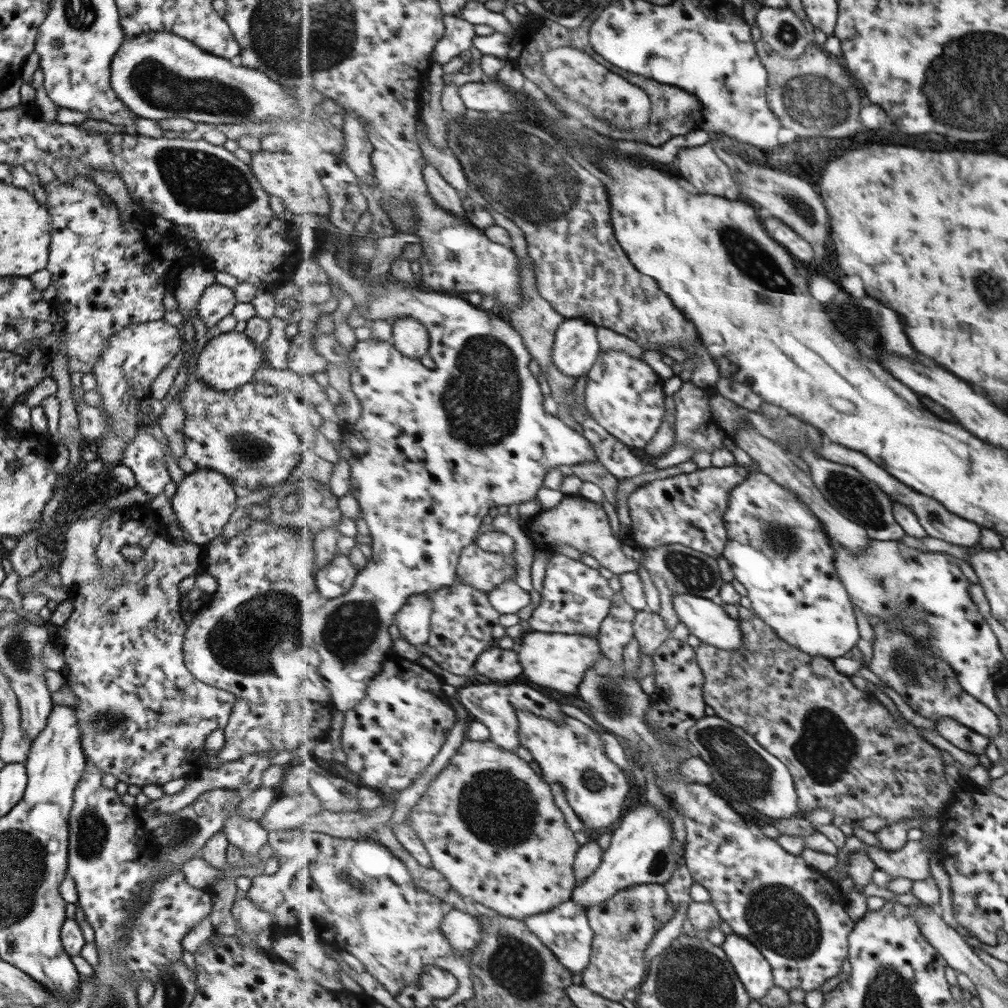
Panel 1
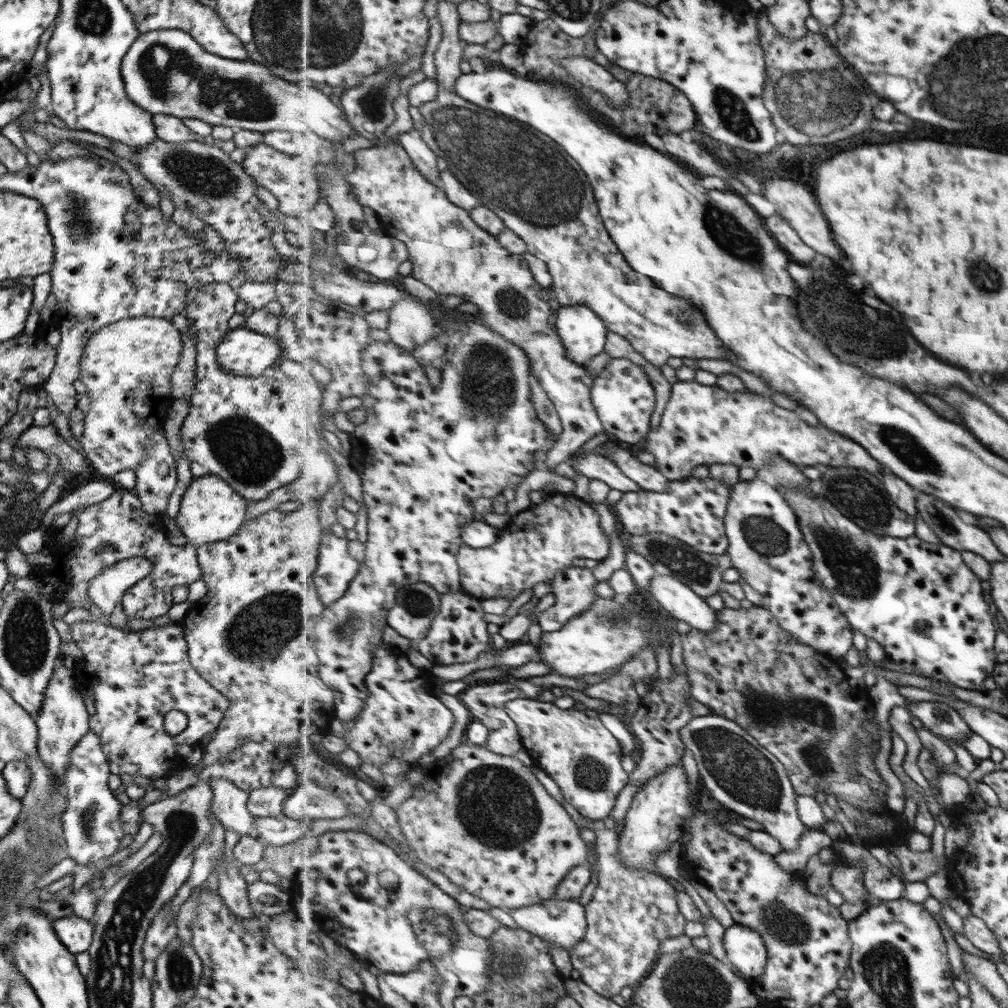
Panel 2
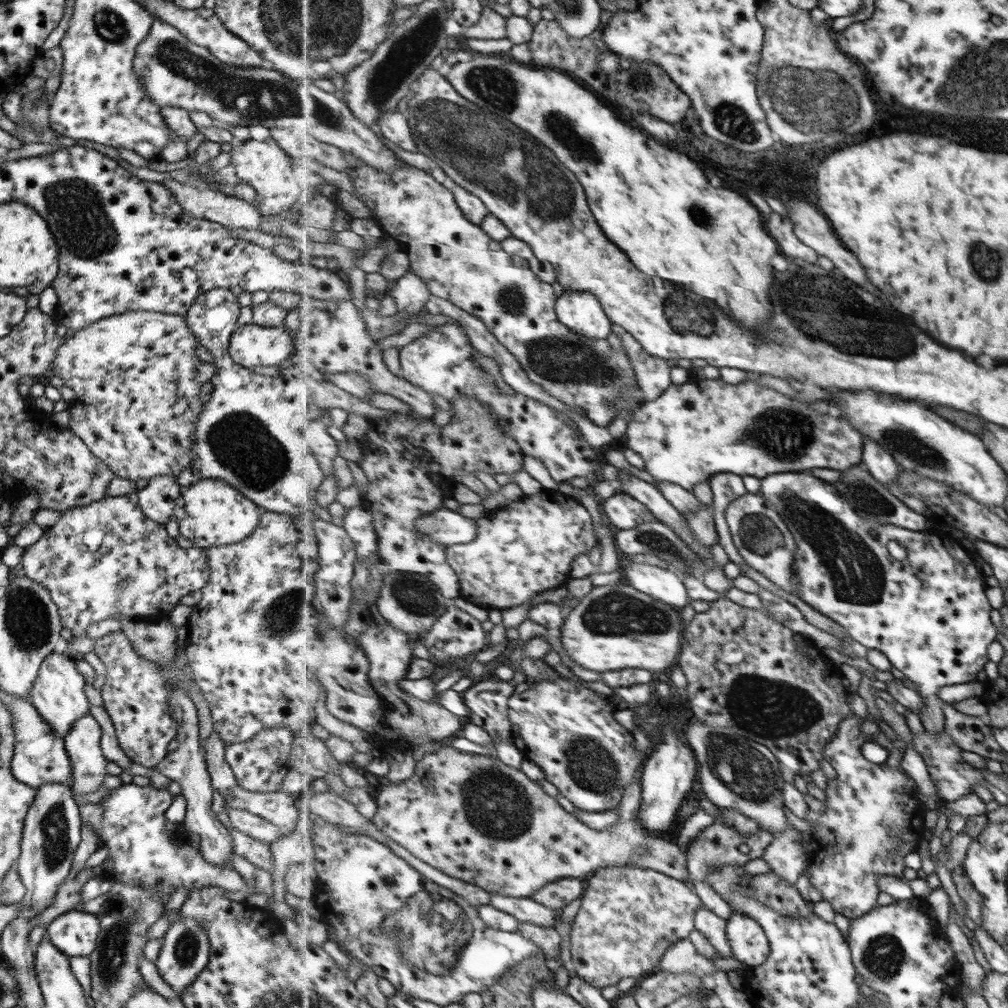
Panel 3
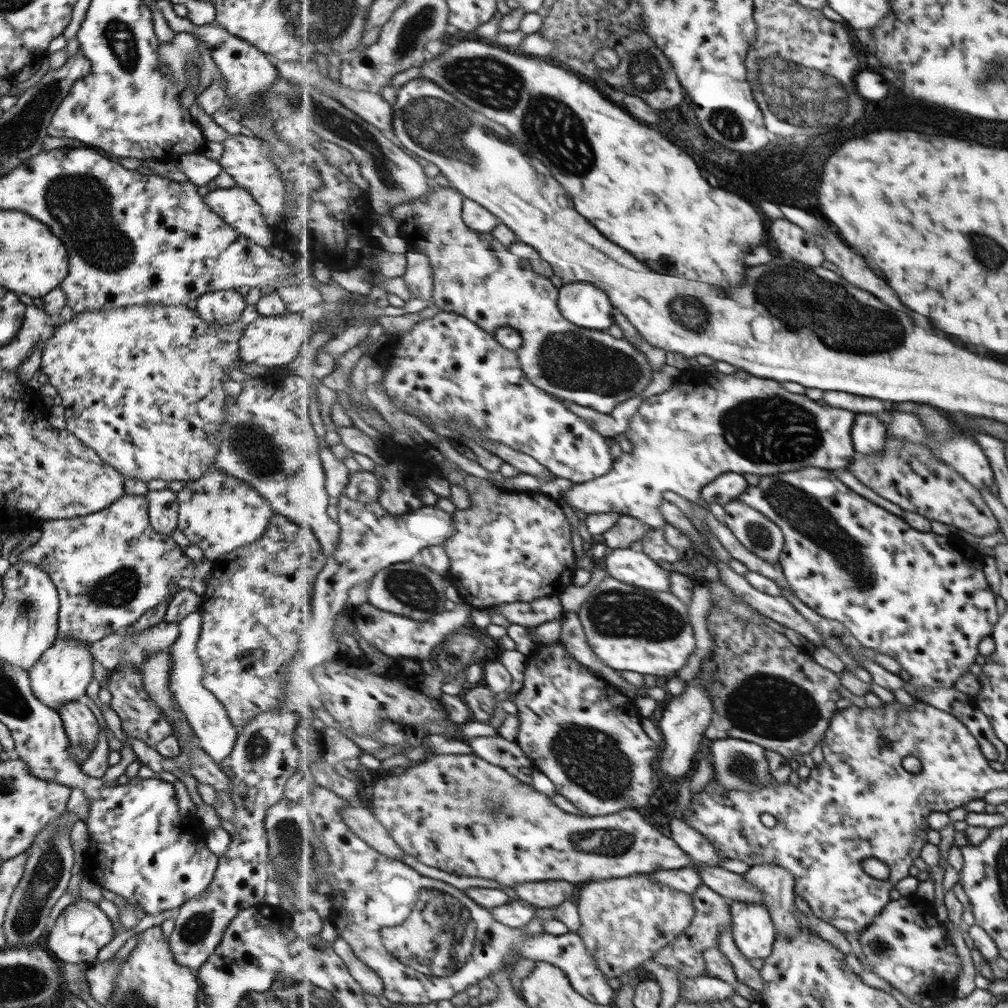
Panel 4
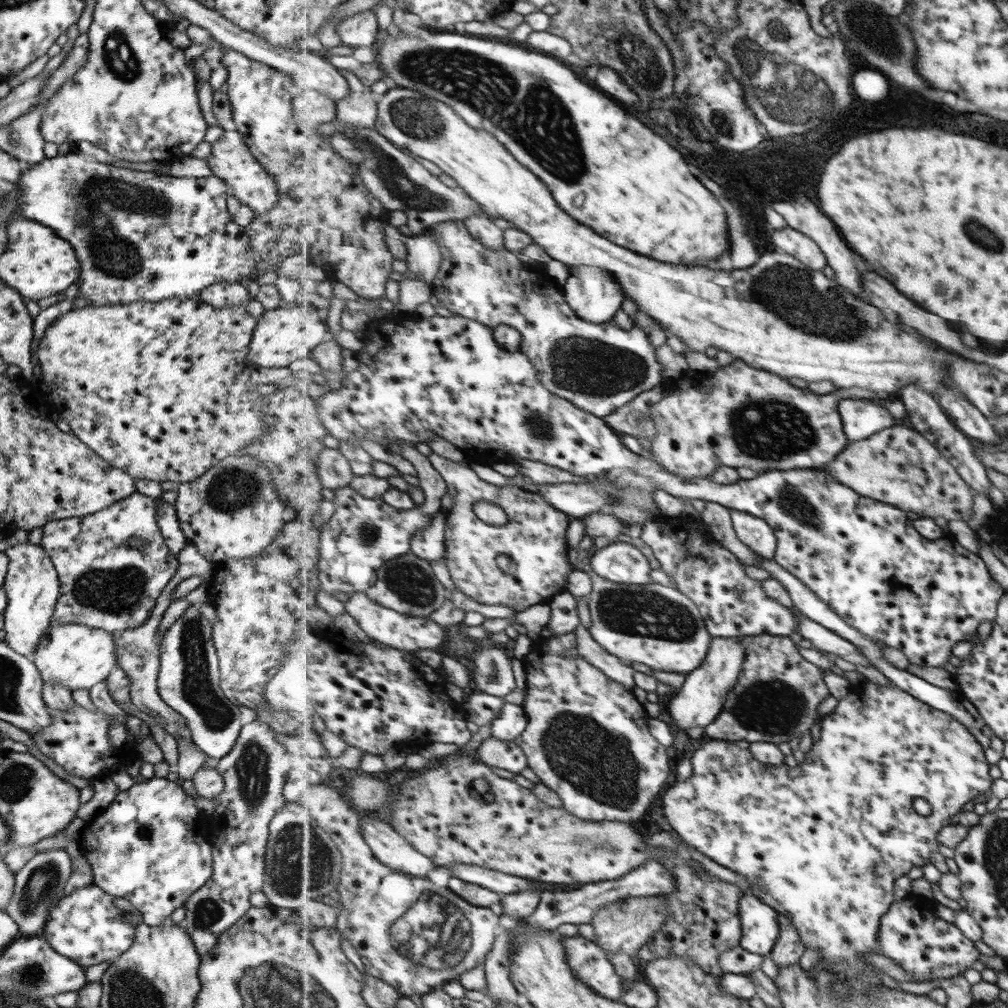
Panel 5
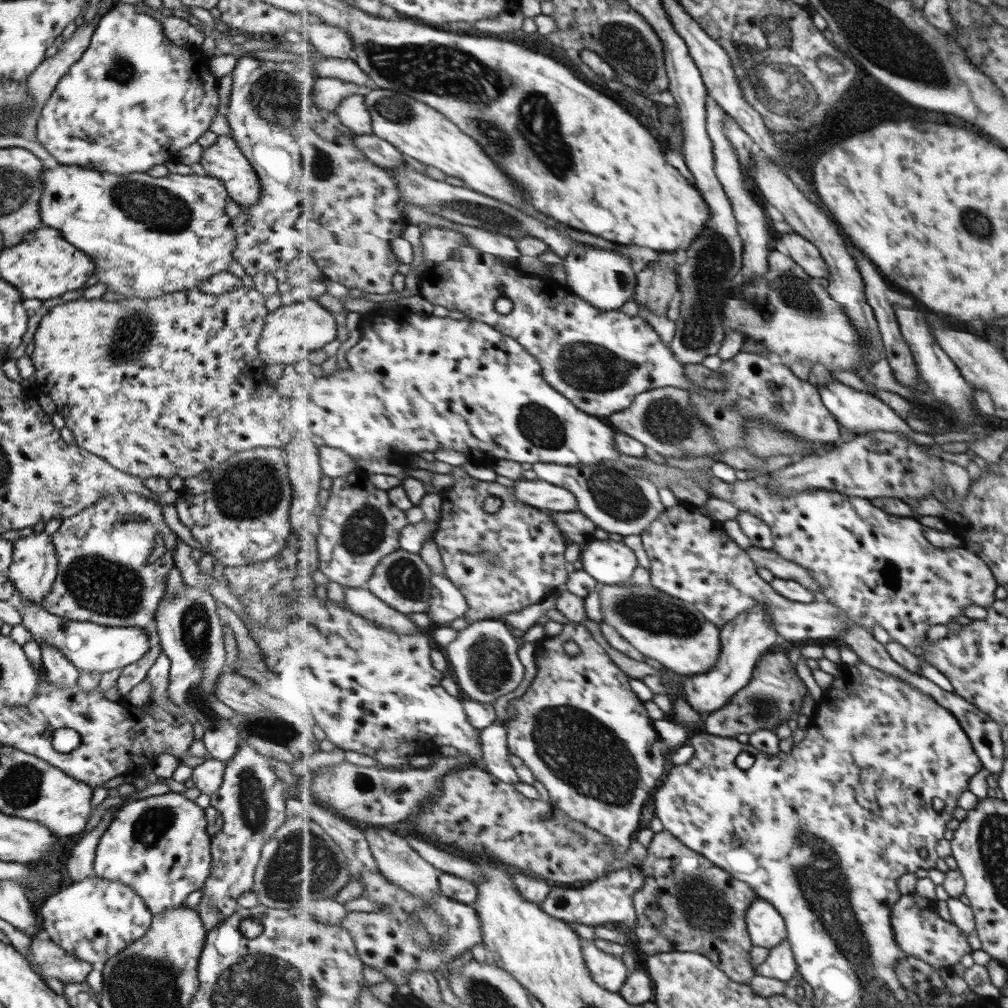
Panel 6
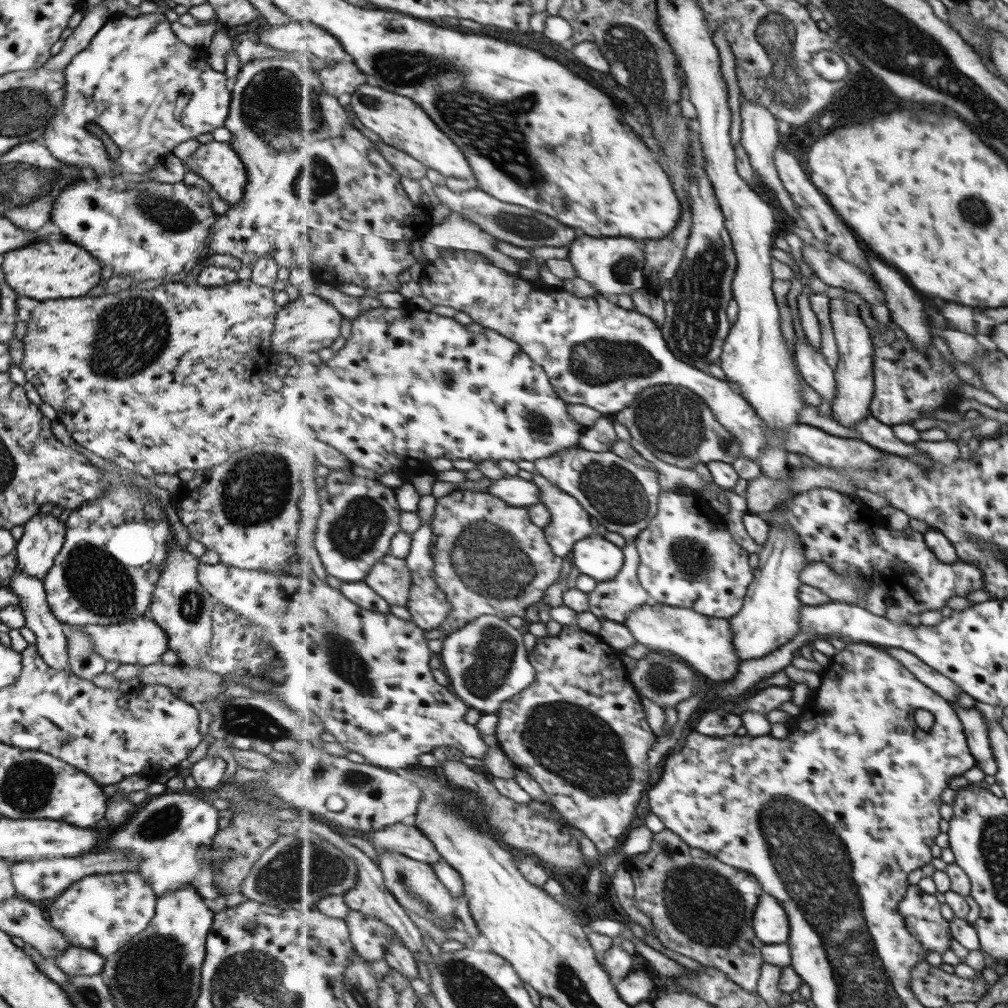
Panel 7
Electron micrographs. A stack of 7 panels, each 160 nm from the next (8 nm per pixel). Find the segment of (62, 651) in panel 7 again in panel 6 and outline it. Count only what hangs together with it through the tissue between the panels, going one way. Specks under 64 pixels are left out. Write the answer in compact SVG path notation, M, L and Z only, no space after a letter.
M39 645L39 648L45 679L49 684L59 688L70 688L76 684L80 672L57 651L57 648L49 645Z

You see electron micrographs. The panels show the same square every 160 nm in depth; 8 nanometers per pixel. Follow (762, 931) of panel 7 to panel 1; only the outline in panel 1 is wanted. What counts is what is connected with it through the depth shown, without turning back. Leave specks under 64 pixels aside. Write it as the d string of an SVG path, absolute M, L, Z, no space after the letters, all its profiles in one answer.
M733 932L725 936L723 950L734 964L742 983L753 1000L761 1000L776 986L773 967L766 956L744 935Z

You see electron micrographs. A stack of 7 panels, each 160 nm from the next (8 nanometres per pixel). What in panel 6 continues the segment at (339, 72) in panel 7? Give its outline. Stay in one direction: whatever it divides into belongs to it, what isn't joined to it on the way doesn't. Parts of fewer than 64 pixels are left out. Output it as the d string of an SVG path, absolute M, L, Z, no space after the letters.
M317 77L313 99L318 108L335 111L342 100L352 94L364 91L366 91L365 88L354 82L340 78Z

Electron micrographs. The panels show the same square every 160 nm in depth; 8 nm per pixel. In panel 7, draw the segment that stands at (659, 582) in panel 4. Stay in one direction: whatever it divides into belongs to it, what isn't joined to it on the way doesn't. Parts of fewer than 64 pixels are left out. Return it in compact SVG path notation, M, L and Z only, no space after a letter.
M593 534L575 545L570 560L581 573L603 583L620 575L625 566L625 553L613 541Z

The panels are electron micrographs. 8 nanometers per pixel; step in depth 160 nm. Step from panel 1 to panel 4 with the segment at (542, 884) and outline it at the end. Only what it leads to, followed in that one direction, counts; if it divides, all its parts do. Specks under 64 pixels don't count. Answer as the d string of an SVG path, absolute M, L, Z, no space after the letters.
M429 753L423 760L408 767L408 770L399 775L393 775L384 779L379 779L372 790L372 806L375 816L379 822L391 833L395 842L409 855L418 859L421 863L427 866L444 870L445 872L455 874L457 876L477 876L477 878L486 878L487 880L495 880L505 888L517 886L521 883L538 882L543 883L548 880L566 880L569 882L592 882L599 879L618 879L625 878L631 875L640 873L649 873L650 875L658 870L676 871L691 865L697 865L703 877L704 884L709 885L709 888L720 893L731 902L748 901L756 902L759 905L766 906L766 896L763 890L757 885L750 883L745 875L731 872L723 867L706 866L706 864L698 864L694 862L692 856L689 856L682 848L677 846L677 842L671 837L664 836L651 826L635 808L627 807L624 811L608 814L605 816L589 817L587 815L570 814L561 810L555 802L551 801L551 797L535 790L529 784L523 784L519 778L515 778L513 773L507 772L506 769L500 768L499 765L491 764L488 760L481 758L479 755L473 754L439 754Z

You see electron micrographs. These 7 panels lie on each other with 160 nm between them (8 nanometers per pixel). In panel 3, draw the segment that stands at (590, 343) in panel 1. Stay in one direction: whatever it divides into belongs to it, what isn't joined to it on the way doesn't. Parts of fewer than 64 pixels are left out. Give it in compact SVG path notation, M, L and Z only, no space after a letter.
M563 292L556 303L556 313L573 332L597 340L608 339L613 323L597 296L589 292Z

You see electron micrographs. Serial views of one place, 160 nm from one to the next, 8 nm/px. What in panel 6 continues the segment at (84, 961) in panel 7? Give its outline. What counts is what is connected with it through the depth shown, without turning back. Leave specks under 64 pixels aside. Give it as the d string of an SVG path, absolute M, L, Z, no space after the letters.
M43 935L31 938L24 959L44 982L46 978L55 978L64 985L82 983L87 973L94 967L61 950Z

